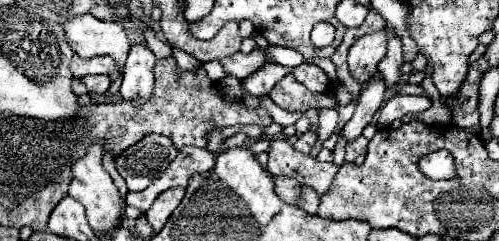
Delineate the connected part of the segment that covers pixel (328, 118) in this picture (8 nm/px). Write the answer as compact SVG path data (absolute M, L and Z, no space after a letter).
M329 108L319 110L319 130L317 130L317 134L319 134L321 142L325 142L333 134L333 130L337 128L337 120L339 120L337 110L333 110L333 108L331 110Z

